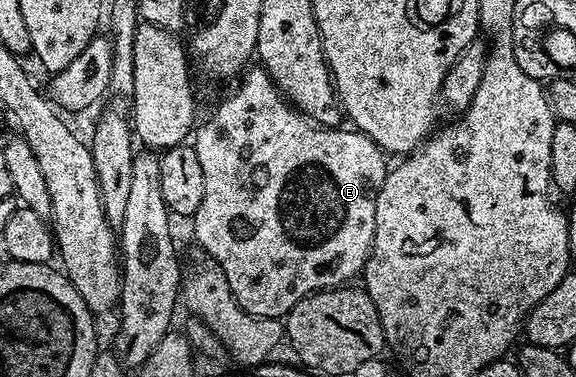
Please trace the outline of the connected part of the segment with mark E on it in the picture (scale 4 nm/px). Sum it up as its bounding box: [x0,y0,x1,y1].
[191,66,387,320]

